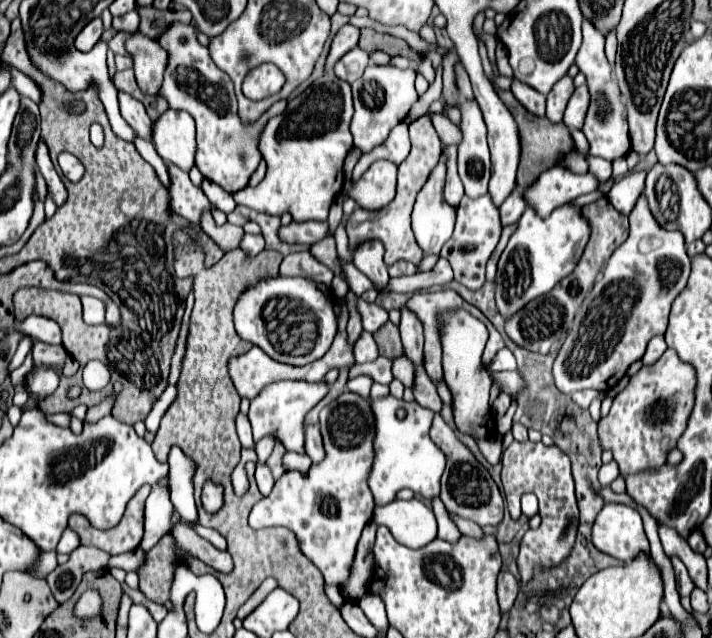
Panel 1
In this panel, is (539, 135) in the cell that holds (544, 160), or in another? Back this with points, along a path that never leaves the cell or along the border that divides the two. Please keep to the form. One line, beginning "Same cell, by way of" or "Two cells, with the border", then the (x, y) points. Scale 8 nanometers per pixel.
Same cell, by way of (546, 148)

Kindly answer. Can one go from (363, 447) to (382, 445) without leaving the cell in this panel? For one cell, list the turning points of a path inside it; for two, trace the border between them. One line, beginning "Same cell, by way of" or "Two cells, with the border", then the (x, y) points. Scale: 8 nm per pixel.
Two cells, with the border (368, 398), (370, 412), (373, 413), (374, 417), (374, 457), (370, 466), (369, 476), (366, 478), (366, 484), (373, 494), (373, 501), (376, 506)

